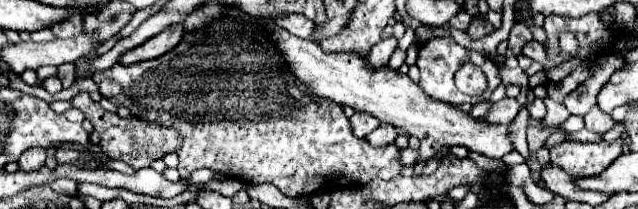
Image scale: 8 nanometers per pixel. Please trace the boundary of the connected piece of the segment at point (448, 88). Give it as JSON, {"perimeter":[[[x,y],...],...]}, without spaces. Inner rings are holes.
{"perimeter":[[[439,36],[439,38],[431,38],[427,40],[425,44],[419,46],[419,54],[417,54],[417,66],[419,66],[419,72],[421,72],[421,90],[427,94],[427,96],[433,96],[433,100],[441,100],[441,102],[447,102],[447,104],[453,104],[453,106],[459,106],[459,104],[479,104],[479,102],[485,102],[489,100],[489,96],[493,94],[493,90],[501,84],[501,78],[498,74],[498,67],[496,64],[487,60],[485,56],[481,56],[479,52],[475,50],[467,50],[463,46],[459,46],[453,38],[449,36]],[[465,62],[471,62],[475,66],[479,66],[485,76],[487,76],[487,90],[481,94],[481,96],[467,96],[463,92],[455,92],[455,82],[453,82],[453,74],[459,70],[461,64]],[[497,82],[497,84],[496,84]]]}

